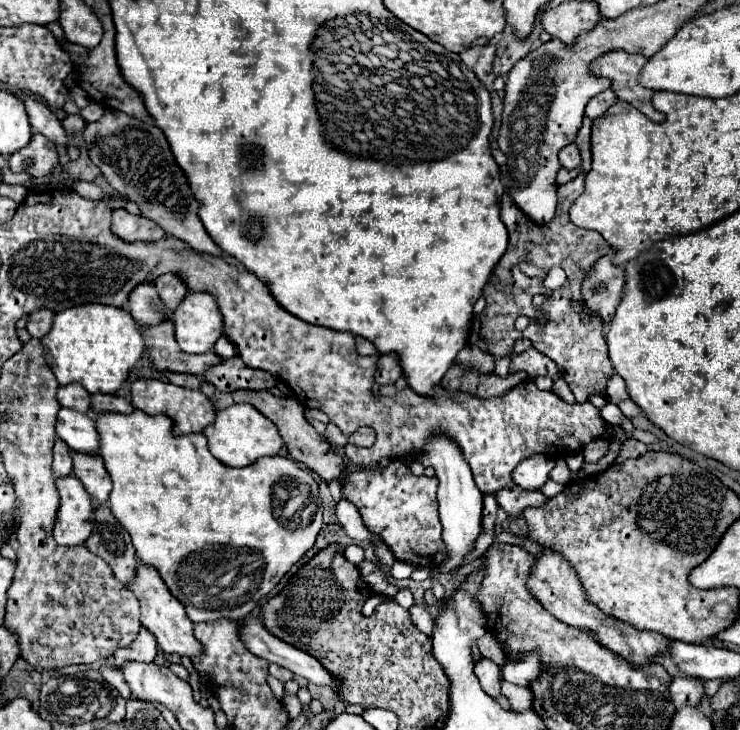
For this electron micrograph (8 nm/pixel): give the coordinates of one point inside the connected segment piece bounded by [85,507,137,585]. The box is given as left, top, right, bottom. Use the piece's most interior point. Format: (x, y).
(110, 541)

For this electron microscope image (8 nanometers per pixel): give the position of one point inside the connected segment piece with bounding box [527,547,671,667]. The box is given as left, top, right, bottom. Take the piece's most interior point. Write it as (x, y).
(553, 582)

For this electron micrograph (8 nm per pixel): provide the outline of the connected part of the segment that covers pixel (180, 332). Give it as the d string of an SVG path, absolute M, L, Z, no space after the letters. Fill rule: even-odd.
M189 293L175 315L175 339L185 353L207 353L223 333L223 315L209 293Z

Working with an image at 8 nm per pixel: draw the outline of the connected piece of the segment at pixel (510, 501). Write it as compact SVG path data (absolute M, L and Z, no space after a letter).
M517 485L503 489L499 495L495 495L495 499L507 511L507 515L519 515L525 507L541 507L547 501L541 491L525 491Z

